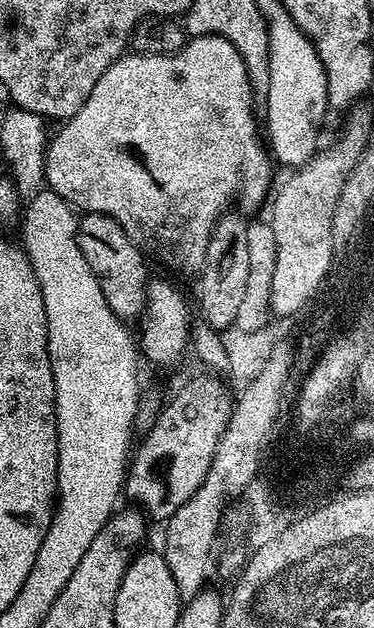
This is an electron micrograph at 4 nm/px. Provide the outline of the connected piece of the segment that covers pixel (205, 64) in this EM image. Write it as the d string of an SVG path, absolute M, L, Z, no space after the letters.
M200 35L191 37L186 45L180 48L180 52L168 56L130 52L117 58L108 68L108 72L104 72L104 76L100 76L100 80L96 80L96 88L92 88L92 96L88 96L84 108L80 108L80 112L76 112L76 116L63 121L59 126L62 127L59 128L58 135L55 138L53 135L49 139L46 148L47 187L56 191L63 200L79 211L91 214L107 214L109 218L115 218L143 255L149 256L151 259L154 257L156 261L163 262L168 269L175 270L178 274L194 276L201 271L210 233L213 232L218 219L229 207L226 205L233 200L234 190L238 193L239 200L247 206L247 208L245 207L247 211L256 209L262 201L265 203L271 193L270 181L274 178L276 166L272 161L267 143L260 133L259 119L254 116L245 62L240 51L224 36Z

